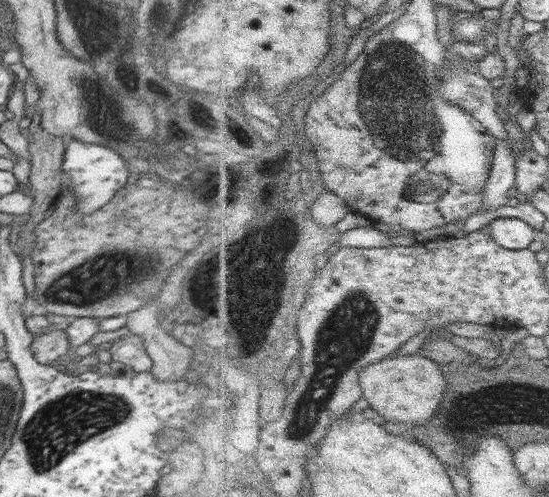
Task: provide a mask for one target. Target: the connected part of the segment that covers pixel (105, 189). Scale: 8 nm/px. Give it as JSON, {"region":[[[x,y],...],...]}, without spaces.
{"region":[[[74,139],[69,143],[64,153],[63,174],[69,182],[70,188],[64,190],[64,193],[71,192],[76,200],[76,207],[80,215],[88,215],[95,208],[101,208],[107,204],[119,188],[127,184],[127,178],[131,180],[127,166],[127,160],[123,160],[115,150],[99,143],[86,143]]]}

